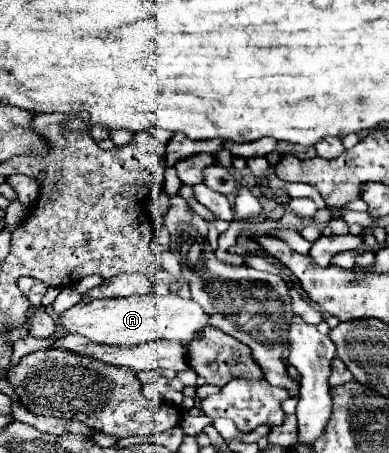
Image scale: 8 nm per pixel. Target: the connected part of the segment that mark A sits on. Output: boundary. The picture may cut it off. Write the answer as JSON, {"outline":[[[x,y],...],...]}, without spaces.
{"outline":[[[175,293],[169,295],[131,295],[123,299],[97,299],[89,303],[77,303],[69,311],[59,315],[59,321],[67,333],[77,333],[93,343],[105,345],[141,345],[157,339],[175,339],[175,341],[195,341],[203,337],[203,329],[209,325],[209,313],[203,311],[193,299],[181,299]]]}

